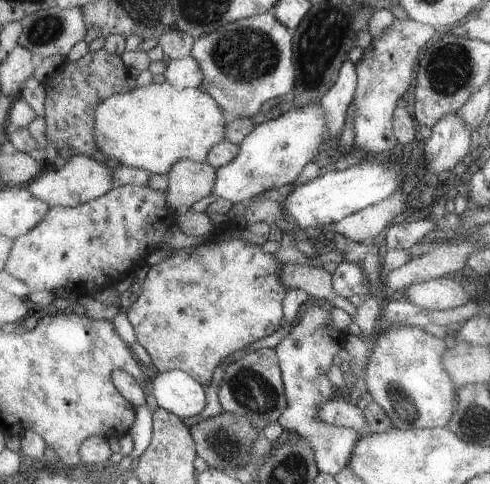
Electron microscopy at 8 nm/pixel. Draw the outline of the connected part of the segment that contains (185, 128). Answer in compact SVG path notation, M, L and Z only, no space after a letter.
M169 82L147 84L127 94L115 94L99 104L99 112L95 112L95 138L99 158L169 176L171 168L181 160L195 160L199 164L207 162L211 148L227 140L229 122L231 116L227 116L219 102L201 88L179 92Z

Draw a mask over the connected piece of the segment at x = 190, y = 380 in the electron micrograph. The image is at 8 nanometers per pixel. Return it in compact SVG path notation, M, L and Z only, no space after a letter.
M185 370L159 374L149 386L149 392L155 396L159 408L179 418L193 418L207 406L205 386Z

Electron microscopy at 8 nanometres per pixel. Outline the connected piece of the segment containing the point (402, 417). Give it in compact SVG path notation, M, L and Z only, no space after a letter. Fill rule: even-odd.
M397 324L391 326L387 332L379 334L377 346L373 350L373 356L367 364L367 392L373 396L375 402L379 402L391 420L395 422L395 428L411 430L411 428L447 428L457 412L457 386L451 378L451 374L445 368L445 354L449 348L445 348L445 340L437 338L433 334L427 334L423 328Z

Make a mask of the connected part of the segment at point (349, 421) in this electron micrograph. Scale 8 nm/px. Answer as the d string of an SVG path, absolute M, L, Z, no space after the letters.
M327 398L321 408L321 418L339 428L351 428L359 434L369 430L365 410L355 404L349 404L347 398Z

